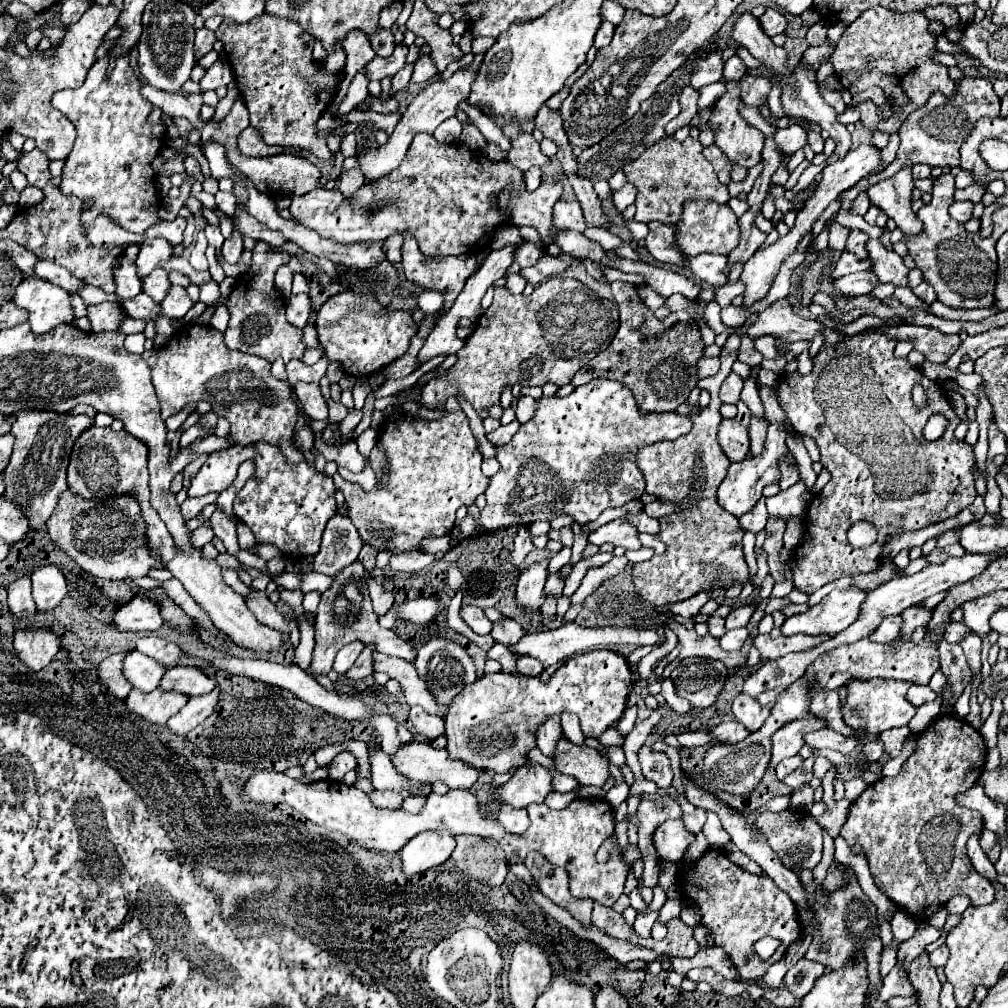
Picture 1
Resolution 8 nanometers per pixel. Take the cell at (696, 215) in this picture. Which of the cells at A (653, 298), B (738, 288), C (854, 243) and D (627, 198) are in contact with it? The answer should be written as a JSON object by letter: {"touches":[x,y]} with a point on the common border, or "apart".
{"A":"apart","B":"apart","C":"apart","D":"apart"}

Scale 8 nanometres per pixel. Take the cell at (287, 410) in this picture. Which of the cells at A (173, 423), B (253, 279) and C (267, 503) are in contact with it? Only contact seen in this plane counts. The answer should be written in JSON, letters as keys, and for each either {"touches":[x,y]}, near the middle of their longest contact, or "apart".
{"A":{"touches":[181,409]},"B":{"touches":[243,351]},"C":{"touches":[272,443]}}

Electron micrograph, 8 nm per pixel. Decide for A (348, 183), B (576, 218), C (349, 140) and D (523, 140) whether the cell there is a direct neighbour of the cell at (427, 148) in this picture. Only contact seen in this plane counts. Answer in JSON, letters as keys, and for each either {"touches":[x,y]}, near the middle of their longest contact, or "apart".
{"A":{"touches":[349,194]},"B":{"touches":[552,215]},"C":"apart","D":{"touches":[515,166]}}

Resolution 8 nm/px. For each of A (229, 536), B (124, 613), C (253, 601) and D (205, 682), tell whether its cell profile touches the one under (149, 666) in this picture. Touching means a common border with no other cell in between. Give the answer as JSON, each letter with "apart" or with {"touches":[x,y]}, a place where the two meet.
{"A":"apart","B":"apart","C":"apart","D":{"touches":[164,675]}}

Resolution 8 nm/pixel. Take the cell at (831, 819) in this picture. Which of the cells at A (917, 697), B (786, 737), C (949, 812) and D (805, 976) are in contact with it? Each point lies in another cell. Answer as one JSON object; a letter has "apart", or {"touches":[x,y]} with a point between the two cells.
{"A":"apart","B":"apart","C":{"touches":[846,819]},"D":"apart"}

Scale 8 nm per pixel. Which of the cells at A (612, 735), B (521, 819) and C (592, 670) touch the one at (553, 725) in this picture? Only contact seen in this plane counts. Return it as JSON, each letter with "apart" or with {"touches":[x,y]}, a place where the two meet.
{"A":"apart","B":"apart","C":{"touches":[539,726]}}

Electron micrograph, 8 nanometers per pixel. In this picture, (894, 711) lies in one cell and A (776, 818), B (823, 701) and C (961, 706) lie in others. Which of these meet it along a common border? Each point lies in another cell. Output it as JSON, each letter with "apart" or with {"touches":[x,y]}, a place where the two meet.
{"A":"apart","B":{"touches":[844,721]},"C":"apart"}

